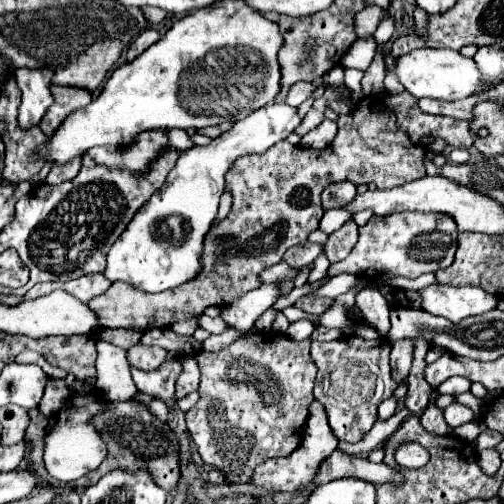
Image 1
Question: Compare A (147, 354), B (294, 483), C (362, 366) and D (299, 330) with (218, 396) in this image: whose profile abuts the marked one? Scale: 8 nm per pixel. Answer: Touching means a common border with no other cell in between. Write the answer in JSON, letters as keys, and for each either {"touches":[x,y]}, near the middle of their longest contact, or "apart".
{"A":"apart","B":{"touches":[294,451]},"C":{"touches":[316,371]},"D":{"touches":[295,339]}}

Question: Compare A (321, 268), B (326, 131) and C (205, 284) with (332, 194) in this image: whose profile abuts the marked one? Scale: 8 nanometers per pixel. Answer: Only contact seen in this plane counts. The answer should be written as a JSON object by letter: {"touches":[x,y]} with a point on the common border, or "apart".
{"A":"apart","B":"apart","C":{"touches":[332,183]}}

